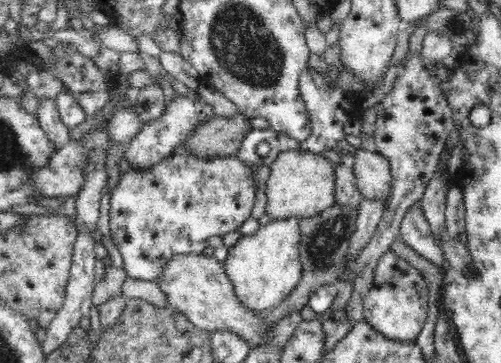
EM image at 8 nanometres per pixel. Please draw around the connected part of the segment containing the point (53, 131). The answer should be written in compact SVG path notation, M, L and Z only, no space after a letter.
M53 98L42 100L39 103L36 116L47 139L53 143L55 152L63 148L63 145L70 139L69 128L61 119L56 100Z

